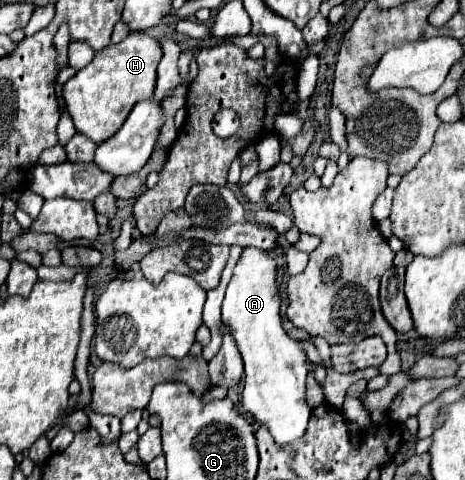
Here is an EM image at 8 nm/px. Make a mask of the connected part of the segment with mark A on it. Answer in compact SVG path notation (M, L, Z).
M247 246L239 256L223 300L223 324L235 338L245 362L245 388L241 404L257 424L265 424L275 442L293 442L307 428L311 408L305 402L307 354L287 336L279 316L281 290L277 286L277 262L263 250Z

